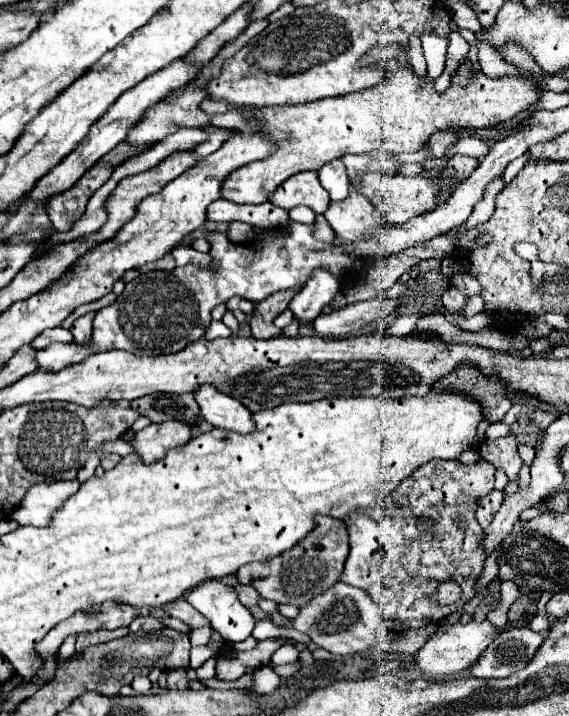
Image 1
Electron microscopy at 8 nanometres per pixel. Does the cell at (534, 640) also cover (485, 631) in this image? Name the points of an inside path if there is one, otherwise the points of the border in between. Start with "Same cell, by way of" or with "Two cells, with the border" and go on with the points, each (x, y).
Two cells, with the border (468, 673), (474, 666), (474, 663), (477, 663), (477, 660), (482, 656), (482, 653), (496, 640), (498, 635), (511, 628), (528, 628)

